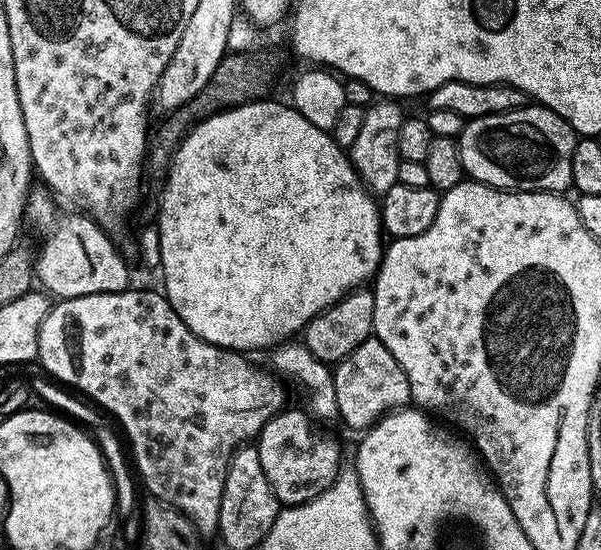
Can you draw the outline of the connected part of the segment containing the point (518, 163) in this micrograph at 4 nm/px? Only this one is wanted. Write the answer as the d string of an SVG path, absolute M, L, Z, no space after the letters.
M542 106L513 108L510 112L492 116L476 116L464 123L457 137L459 157L464 173L476 184L487 184L490 188L505 188L521 192L566 193L572 187L571 163L577 133L553 110Z

